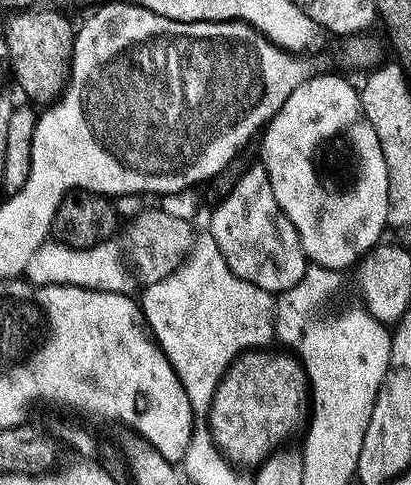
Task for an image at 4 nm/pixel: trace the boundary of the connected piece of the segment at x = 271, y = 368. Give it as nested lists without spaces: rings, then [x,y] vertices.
[[[259,349],[238,356],[224,373],[224,377],[212,397],[208,422],[214,444],[221,449],[222,456],[239,469],[257,468],[259,463],[263,463],[270,456],[271,451],[289,440],[286,438],[298,426],[298,430],[303,426],[308,415],[308,380],[303,364],[285,350],[274,350]]]

